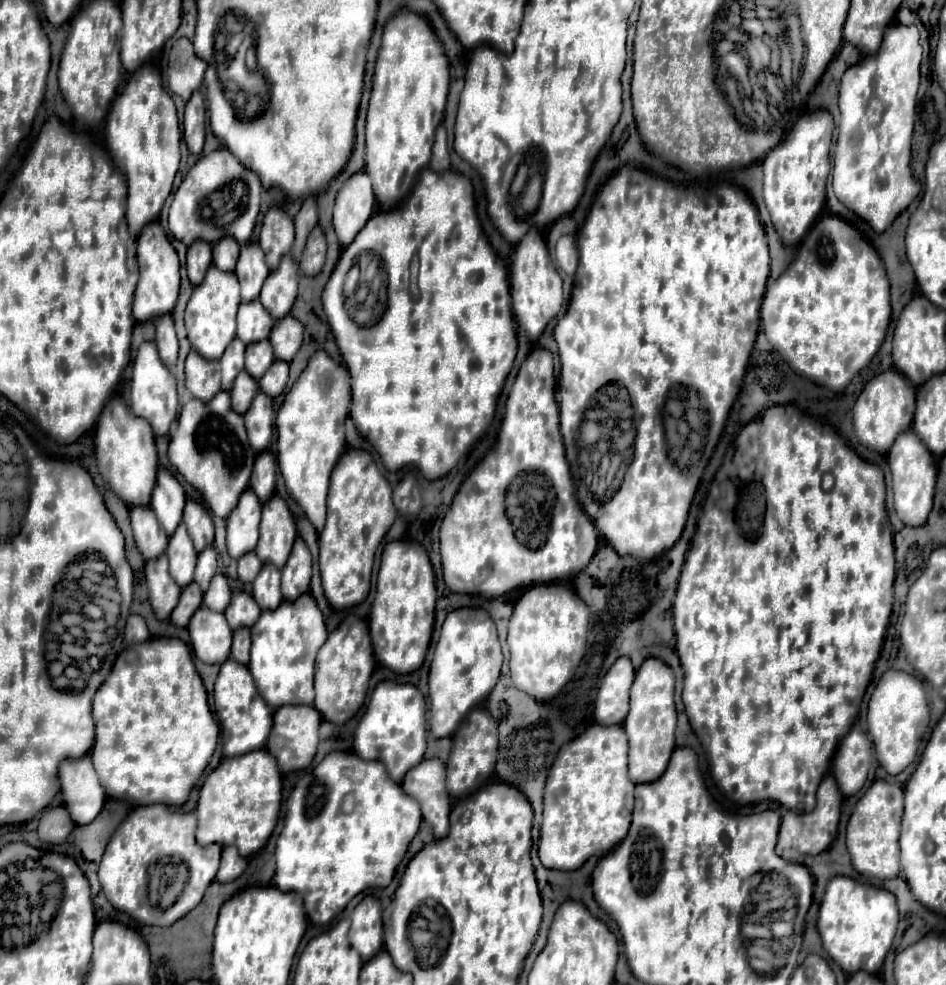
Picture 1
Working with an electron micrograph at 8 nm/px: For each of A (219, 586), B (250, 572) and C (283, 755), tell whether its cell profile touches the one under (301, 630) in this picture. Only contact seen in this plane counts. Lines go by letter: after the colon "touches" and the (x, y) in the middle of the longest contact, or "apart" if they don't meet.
A: apart
B: apart
C: touches (293, 703)

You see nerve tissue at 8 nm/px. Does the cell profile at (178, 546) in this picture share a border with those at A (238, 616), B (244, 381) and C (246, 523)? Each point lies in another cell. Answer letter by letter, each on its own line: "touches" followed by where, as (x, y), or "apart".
A: apart
B: apart
C: apart

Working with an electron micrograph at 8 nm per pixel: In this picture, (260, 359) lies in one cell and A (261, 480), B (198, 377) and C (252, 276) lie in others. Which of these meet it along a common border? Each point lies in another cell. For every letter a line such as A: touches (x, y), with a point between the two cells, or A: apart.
A: apart
B: apart
C: apart

